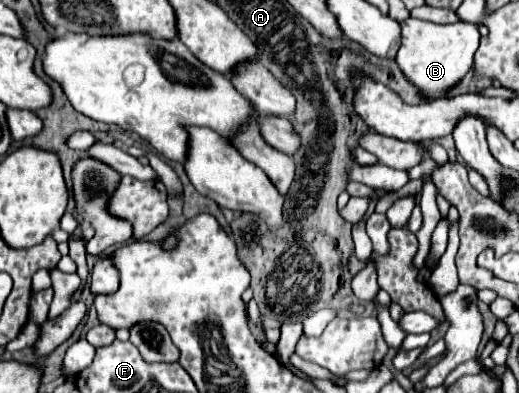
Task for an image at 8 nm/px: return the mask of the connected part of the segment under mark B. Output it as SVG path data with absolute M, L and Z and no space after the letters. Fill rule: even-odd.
M405 18L401 26L401 46L397 52L397 62L403 74L421 90L425 98L441 98L449 92L471 68L475 50L479 48L477 24L433 24L417 18Z

